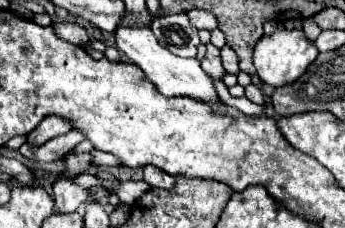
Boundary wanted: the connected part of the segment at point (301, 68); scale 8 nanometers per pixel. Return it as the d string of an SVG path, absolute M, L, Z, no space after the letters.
M278 30L270 36L262 36L254 48L254 66L256 74L260 76L262 82L278 88L294 82L298 76L306 72L306 68L316 60L318 48L314 42L310 42L302 30Z

